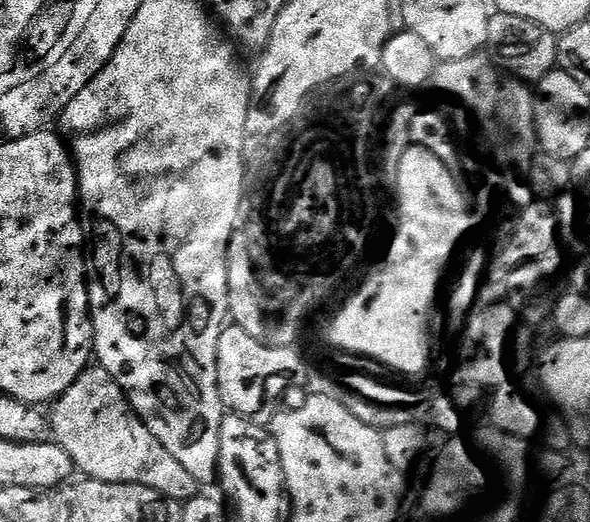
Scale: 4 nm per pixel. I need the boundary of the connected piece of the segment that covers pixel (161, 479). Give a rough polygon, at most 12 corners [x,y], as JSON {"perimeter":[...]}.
{"perimeter":[[99,363],[50,405],[85,478],[171,501],[198,482]]}

